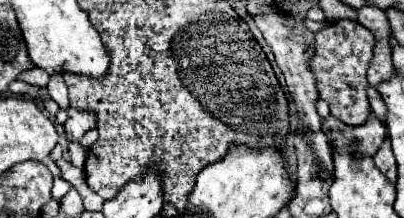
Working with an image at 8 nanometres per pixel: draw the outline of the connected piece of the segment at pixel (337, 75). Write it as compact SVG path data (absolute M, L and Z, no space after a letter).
M336 20L316 34L316 52L310 68L316 76L320 98L328 102L332 116L348 126L366 122L372 112L370 102L366 100L366 70L372 60L372 46L372 32L352 20Z

